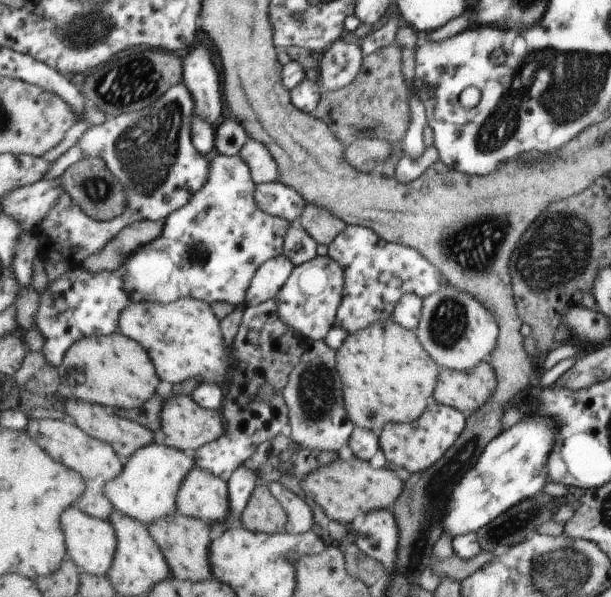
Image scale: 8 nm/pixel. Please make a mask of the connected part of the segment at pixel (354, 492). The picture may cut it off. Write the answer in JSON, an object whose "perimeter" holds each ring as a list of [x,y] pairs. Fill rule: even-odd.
{"perimeter":[[[354,457],[351,460],[331,462],[329,465],[312,471],[303,481],[302,489],[307,497],[311,497],[332,519],[345,525],[363,513],[393,507],[404,492],[405,481],[399,479],[394,468],[373,467],[367,460]]]}

